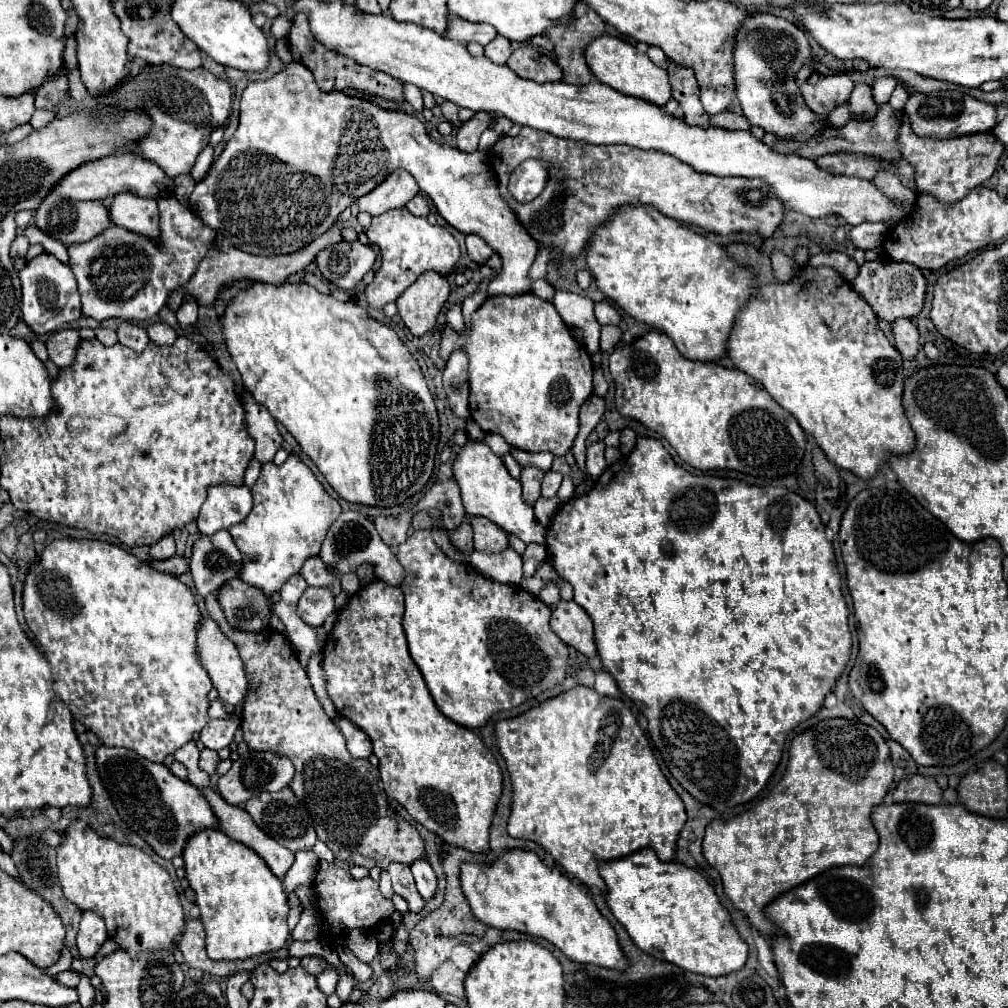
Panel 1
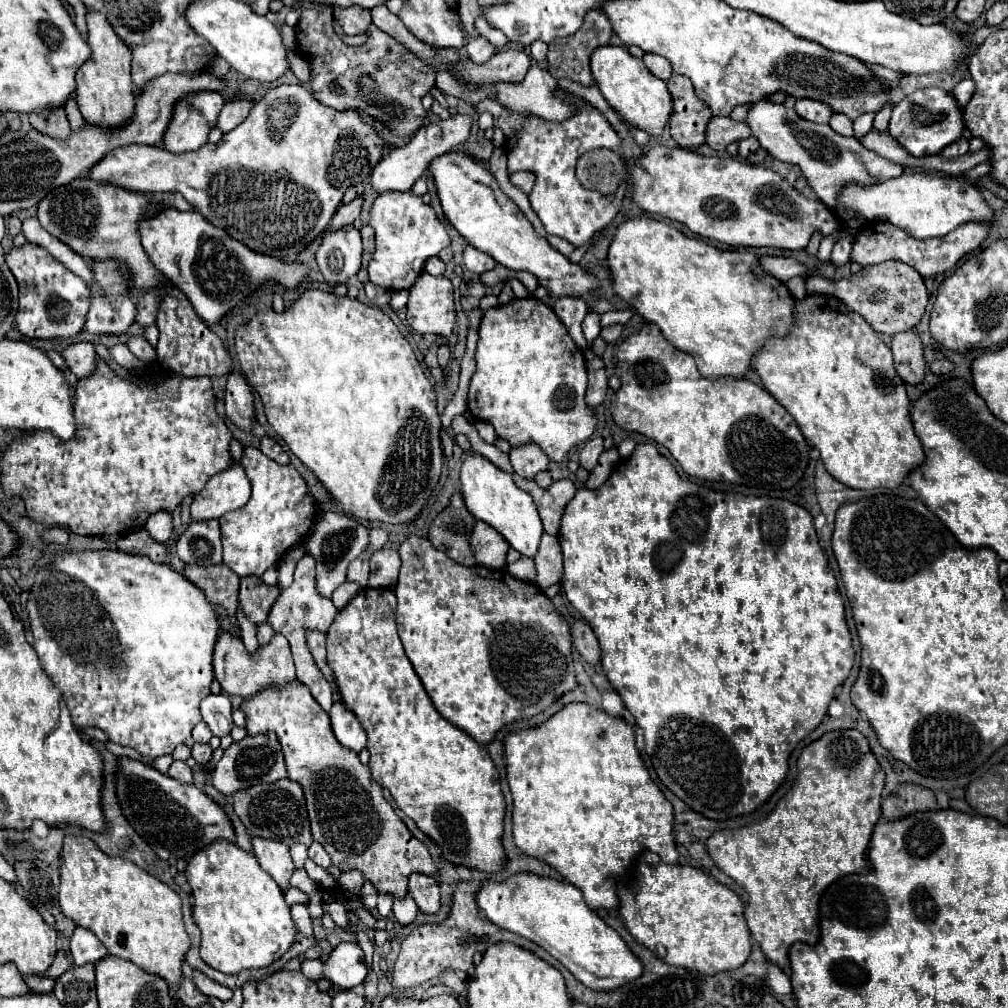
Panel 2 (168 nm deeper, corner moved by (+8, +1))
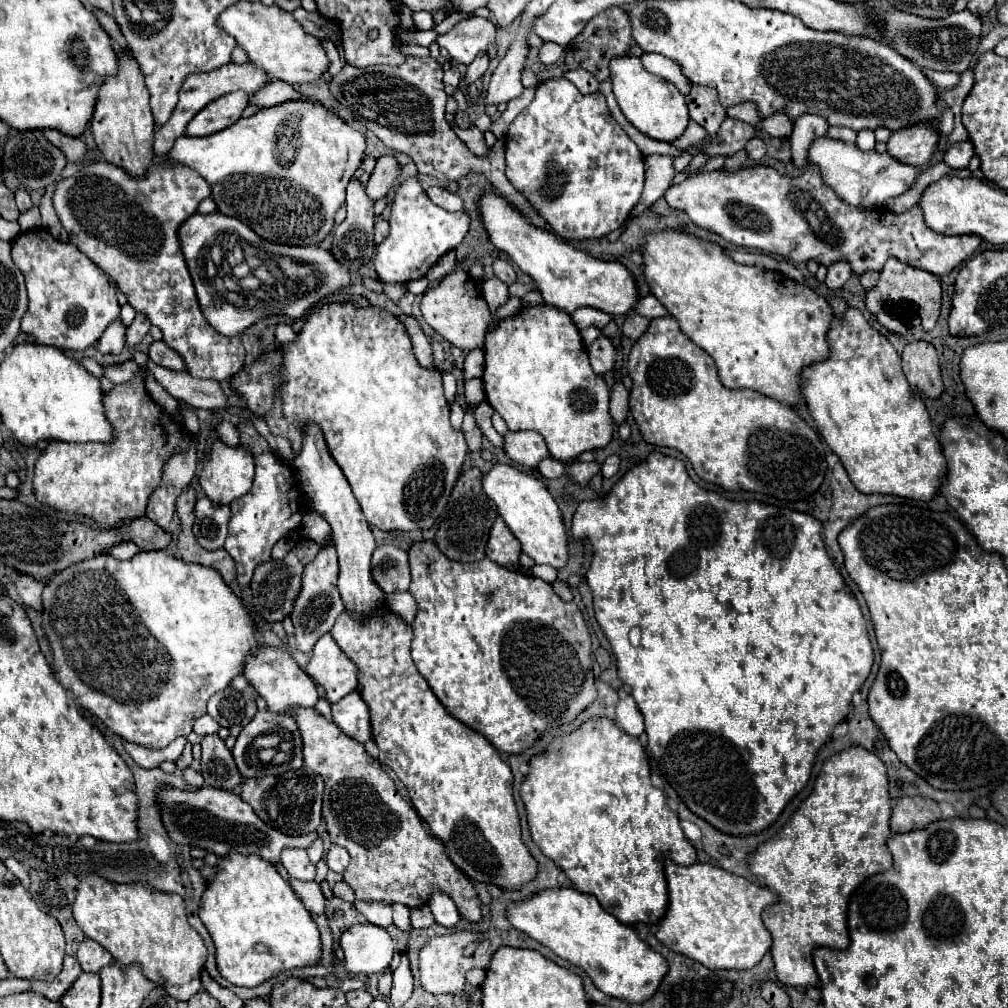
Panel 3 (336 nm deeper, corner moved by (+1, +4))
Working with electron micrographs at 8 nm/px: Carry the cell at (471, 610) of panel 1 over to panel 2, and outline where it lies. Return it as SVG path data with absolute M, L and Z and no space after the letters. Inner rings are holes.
M409 535L401 543L399 555L401 555L401 571L399 571L399 585L395 589L399 635L401 635L405 653L409 657L409 661L413 663L413 669L417 671L417 675L419 675L425 691L427 691L427 695L431 697L435 709L449 723L453 723L455 727L459 727L465 733L469 733L481 745L487 745L487 743L491 743L495 739L497 731L503 729L505 725L509 725L513 721L519 721L519 719L527 719L527 717L543 713L559 697L563 697L567 691L573 691L577 687L575 667L573 667L573 641L571 641L569 625L565 623L561 613L555 609L555 605L543 595L543 591L535 583L525 583L525 581L519 581L519 579L511 577L507 571L491 571L491 569L481 567L481 565L463 567L463 565L455 563L453 559L449 559L447 555L443 555L443 551L437 551L427 539L417 537L417 535Z

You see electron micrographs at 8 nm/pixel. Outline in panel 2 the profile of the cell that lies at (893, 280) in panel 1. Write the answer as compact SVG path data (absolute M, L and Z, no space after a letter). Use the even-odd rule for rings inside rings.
M883 261L879 265L863 267L861 273L835 283L823 277L805 277L805 291L807 295L837 297L851 311L859 313L877 333L883 333L883 335L895 335L895 333L917 327L929 303L929 293L927 293L923 277L915 269L899 261Z

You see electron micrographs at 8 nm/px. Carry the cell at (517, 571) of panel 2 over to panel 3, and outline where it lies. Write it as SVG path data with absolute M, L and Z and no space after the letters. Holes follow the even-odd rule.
M532 566L530 572L532 572L532 576L540 578L544 582L550 582L550 584L556 580L556 570L552 566Z

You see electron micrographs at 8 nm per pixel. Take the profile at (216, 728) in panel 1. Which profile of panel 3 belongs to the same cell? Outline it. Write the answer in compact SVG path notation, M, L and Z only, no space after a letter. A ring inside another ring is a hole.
M204 714L204 716L200 716L196 722L194 722L194 732L198 734L198 736L206 736L206 734L216 734L218 732L218 722L214 722L208 714Z

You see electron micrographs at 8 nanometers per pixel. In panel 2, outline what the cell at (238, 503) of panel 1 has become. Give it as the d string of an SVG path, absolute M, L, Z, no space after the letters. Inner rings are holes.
M239 463L213 475L207 485L193 497L191 517L195 521L219 519L227 511L243 507L251 497L251 483Z

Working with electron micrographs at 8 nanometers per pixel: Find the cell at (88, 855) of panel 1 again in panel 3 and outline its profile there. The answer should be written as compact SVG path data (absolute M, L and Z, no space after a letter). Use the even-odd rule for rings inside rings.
M84 876L76 888L72 914L82 932L100 942L116 962L142 964L142 972L176 1000L190 1000L200 988L200 970L208 950L198 932L186 920L182 896L154 892L146 884L110 884L98 876Z

